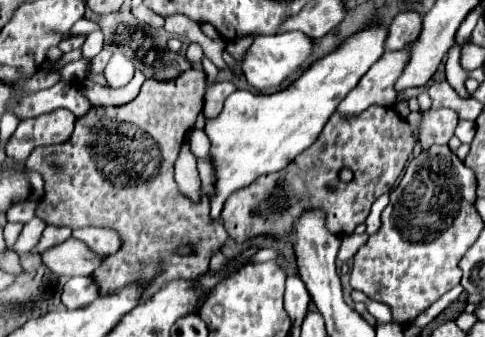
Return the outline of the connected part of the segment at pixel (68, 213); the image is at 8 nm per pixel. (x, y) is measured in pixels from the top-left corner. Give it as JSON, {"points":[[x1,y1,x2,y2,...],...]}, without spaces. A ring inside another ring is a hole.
{"points":[[188,70,176,82,152,82,146,80,136,100,106,108,98,106,92,108,84,118,76,120,74,134,68,142,60,146,42,146,36,148,30,158,26,160,28,170,34,170,44,180,44,196,36,208,36,216,44,220,48,226,68,226,72,230,84,226,98,226,98,228,114,228,120,232,124,244,122,248,104,258,100,270,92,274,94,282,100,288,100,296,112,292,128,282,136,282,140,278,148,278,156,266,164,266,164,274,148,286,148,296,168,280,184,278,194,280,208,270,210,254,218,252,220,246,226,242,228,234,222,224,210,220,210,198,200,194,200,202,192,202,186,198,174,180,174,162,178,158,178,150,188,136,190,126,196,122,198,114,202,112,202,100,206,94,206,74,204,70],[194,242,196,254,194,256,178,256,174,254,176,248]]}

